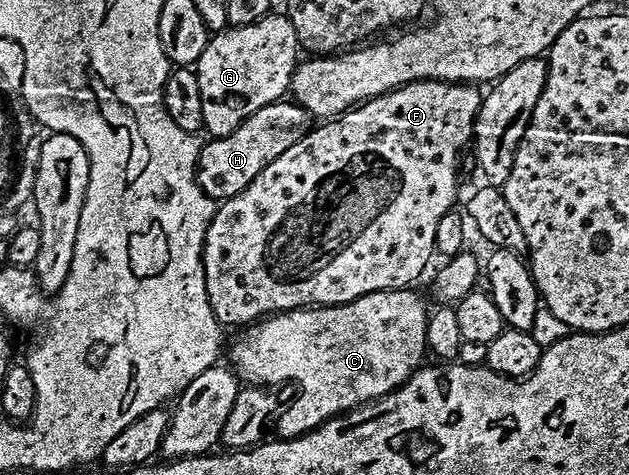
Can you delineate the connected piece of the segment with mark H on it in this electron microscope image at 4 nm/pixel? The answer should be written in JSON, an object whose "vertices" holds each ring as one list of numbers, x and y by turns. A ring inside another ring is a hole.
{"vertices":[[291,99,274,101,272,105,261,107,253,115,246,117,229,135,208,140,208,145,206,142,200,148,199,164,196,166,196,180,199,186,203,188,205,195,216,203,228,201,233,195,245,191,245,187,253,183,253,179,257,179,257,175,261,175,264,167,273,163,273,159,281,155,281,151,289,151,293,143,300,141,309,132,307,121,309,122,309,114]]}

